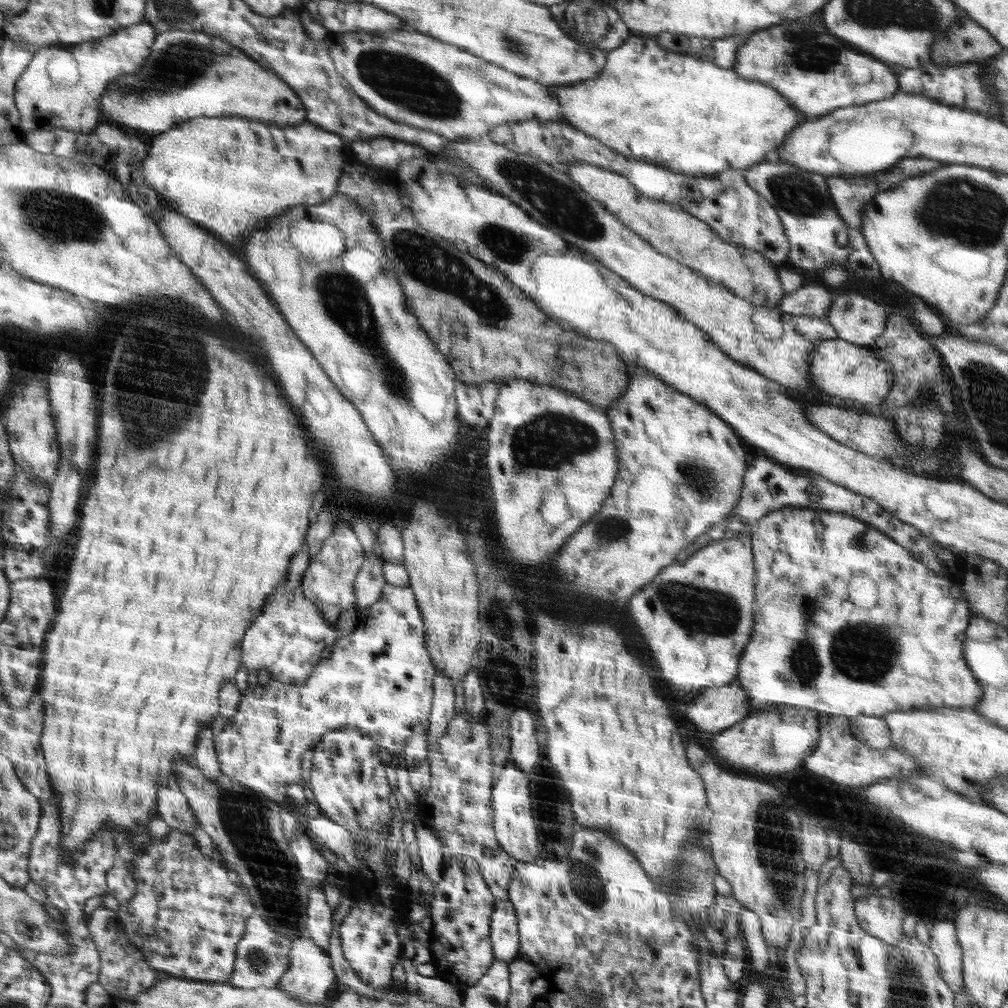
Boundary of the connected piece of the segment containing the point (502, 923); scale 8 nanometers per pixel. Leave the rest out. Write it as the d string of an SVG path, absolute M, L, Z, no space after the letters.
M496 900L492 916L492 945L495 959L510 962L519 951L519 932L513 904L509 900Z

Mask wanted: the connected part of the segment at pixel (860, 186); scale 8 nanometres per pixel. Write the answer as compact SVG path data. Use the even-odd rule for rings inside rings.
M905 157L893 165L889 170L878 171L869 173L867 175L847 175L847 176L825 176L825 183L827 184L829 193L831 194L831 200L833 205L840 214L840 219L844 221L846 227L852 229L861 230L862 228L862 216L864 216L864 210L866 210L866 204L877 192L885 191L886 189L894 188L898 186L900 182L908 180L910 177L920 176L926 172L932 172L936 168L944 166L944 162L938 162L938 160L928 160L924 157Z

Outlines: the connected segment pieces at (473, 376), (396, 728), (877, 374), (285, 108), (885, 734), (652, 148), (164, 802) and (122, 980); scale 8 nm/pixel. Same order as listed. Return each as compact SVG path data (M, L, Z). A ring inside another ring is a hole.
M344 169L338 193L345 194L346 198L370 213L385 255L397 266L398 280L403 292L406 290L405 296L410 299L410 308L413 308L422 328L432 340L438 340L437 349L448 358L462 383L472 385L495 381L502 385L514 379L526 379L539 385L556 386L603 411L625 394L630 364L618 357L614 345L604 340L588 338L564 324L558 326L561 324L559 321L542 312L530 294L514 285L504 273L498 272L477 257L462 252L442 236L421 228L411 210L401 203L396 186L384 184L376 170L356 176ZM553 370L559 372L557 382L552 378Z
M386 583L374 604L358 609L354 631L333 644L331 657L317 664L309 680L302 686L284 684L279 680L271 680L267 685L260 685L258 681L253 690L247 686L245 694L240 696L234 719L225 724L215 738L215 752L221 773L281 804L287 800L286 787L290 782L301 782L300 764L304 752L320 742L326 732L346 724L374 737L379 745L388 750L395 763L400 750L405 748L413 735L426 736L429 731L436 669L426 650L424 633L413 590L409 586L400 588Z
M822 340L814 346L807 357L811 384L831 396L852 399L860 404L870 404L875 408L886 398L894 382L893 368L883 359L865 347L841 340Z
M160 32L151 54L141 70L113 80L101 96L100 120L112 121L144 136L154 137L174 127L201 117L246 117L279 127L292 127L306 122L307 112L297 93L276 72L217 36L205 32Z
M860 717L852 720L850 731L858 740L866 746L870 746L880 751L888 750L893 746L890 737L890 729L884 723L883 717Z
M629 33L622 46L605 53L607 55L605 67L598 77L575 85L554 85L550 89L559 102L561 118L565 120L565 124L571 125L580 132L584 131L588 136L598 139L604 146L619 152L626 158L655 164L660 168L670 169L672 172L685 175L713 176L717 172L729 169L745 170L756 163L772 159L771 155L778 147L781 147L782 142L786 140L786 135L800 123L808 121L808 118L798 112L785 96L776 92L771 86L756 80L742 78L737 75L737 72L734 72L733 68L722 68L708 60L702 60L690 54L670 52L663 46L658 46L652 38L646 38L644 34Z
M175 785L168 788L159 788L158 813L162 820L184 835L190 835L192 826L195 826L194 812L188 797Z
M105 906L96 908L90 915L88 927L101 959L100 979L97 982L110 993L114 1000L130 998L130 1000L124 1000L131 1001L141 995L141 992L148 991L150 987L158 984L158 980L164 980L164 977L170 978L168 973L158 971L148 963L144 953L136 947L133 941L129 940L124 925L113 910Z

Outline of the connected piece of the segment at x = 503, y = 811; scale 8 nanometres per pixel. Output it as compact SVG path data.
M512 758L497 771L498 778L492 788L493 826L496 841L501 850L507 852L523 863L530 863L538 857L538 828L534 822L530 808L531 798L529 789L529 775L516 767Z

